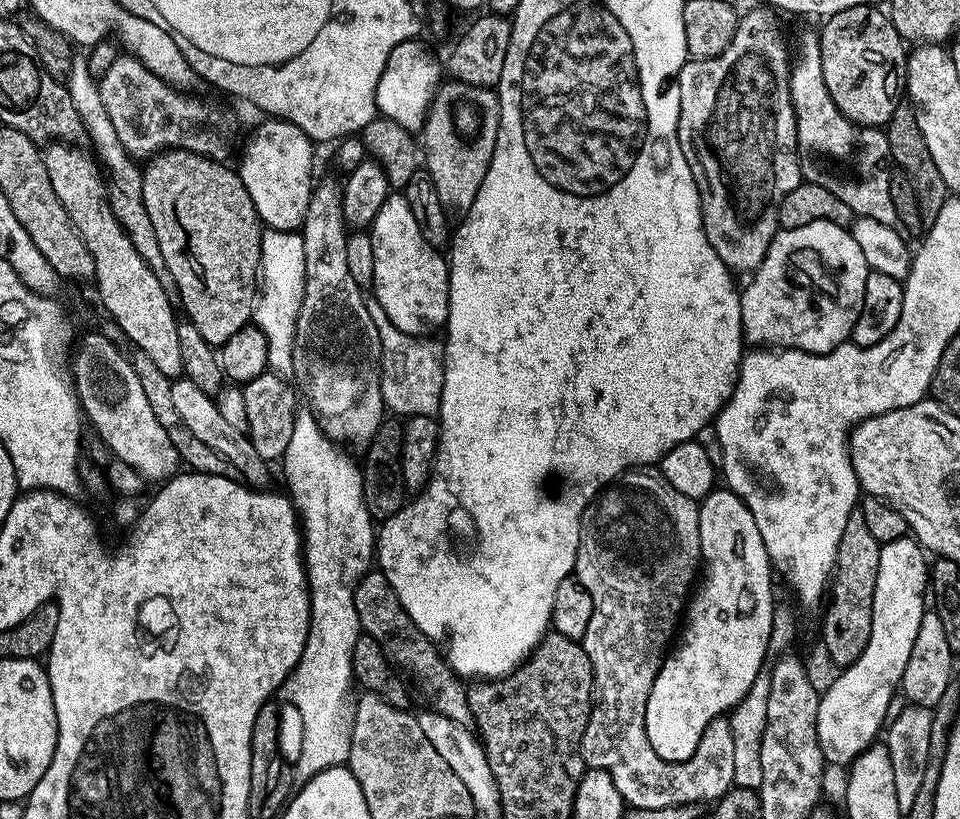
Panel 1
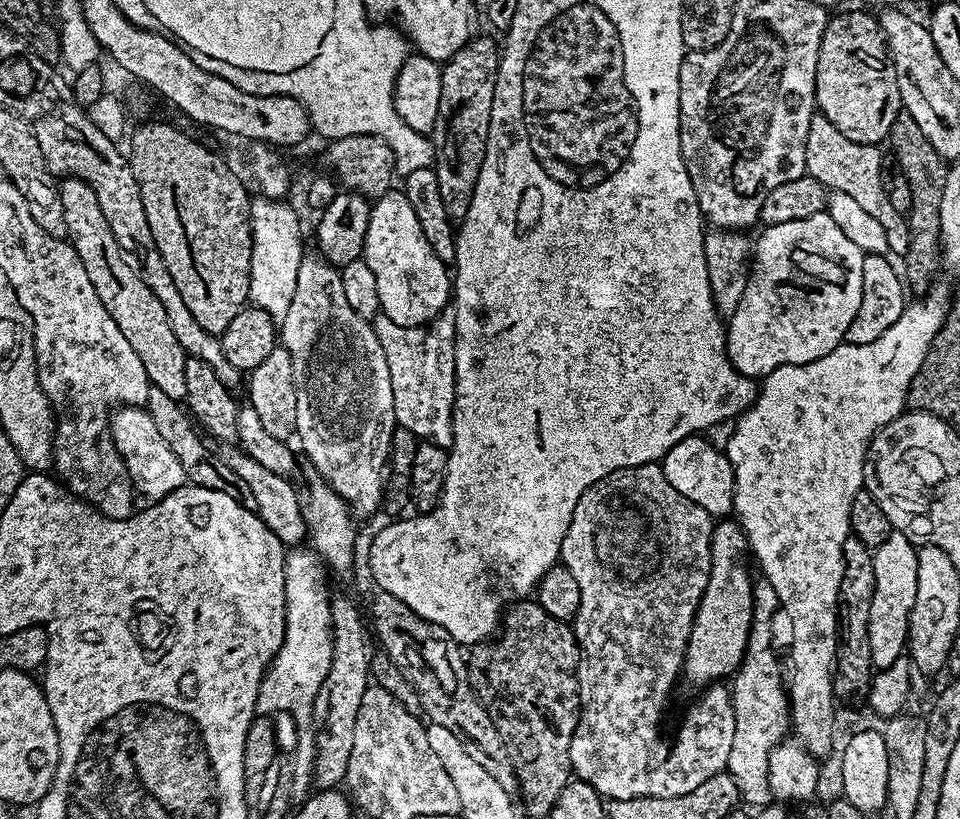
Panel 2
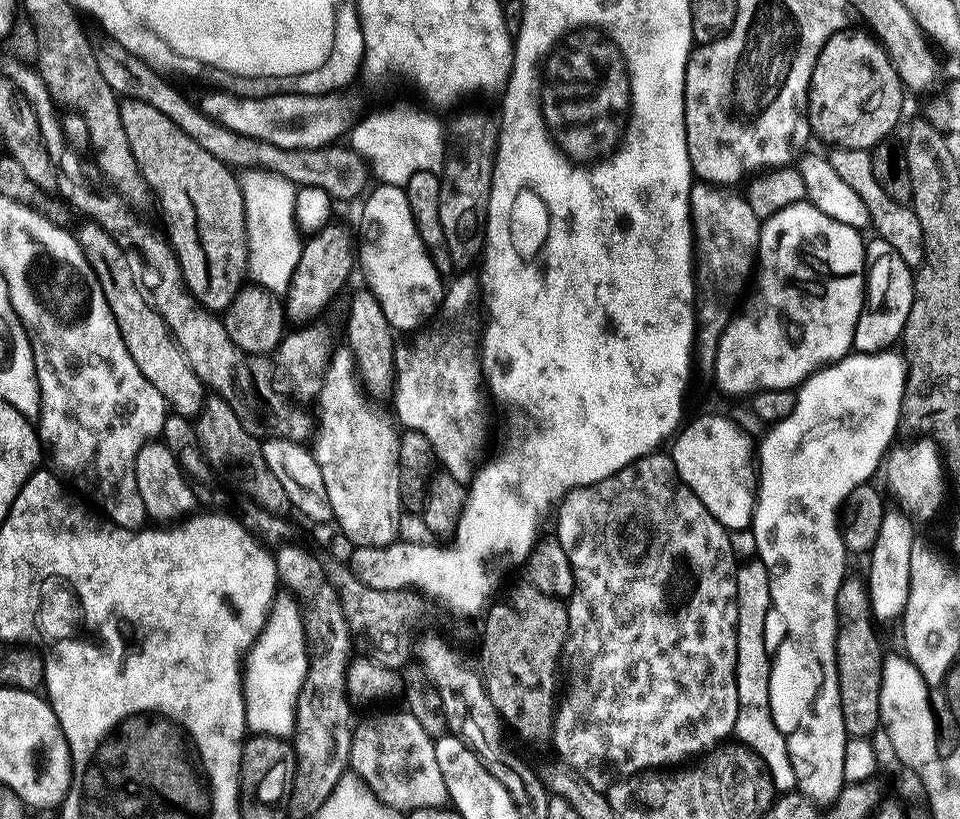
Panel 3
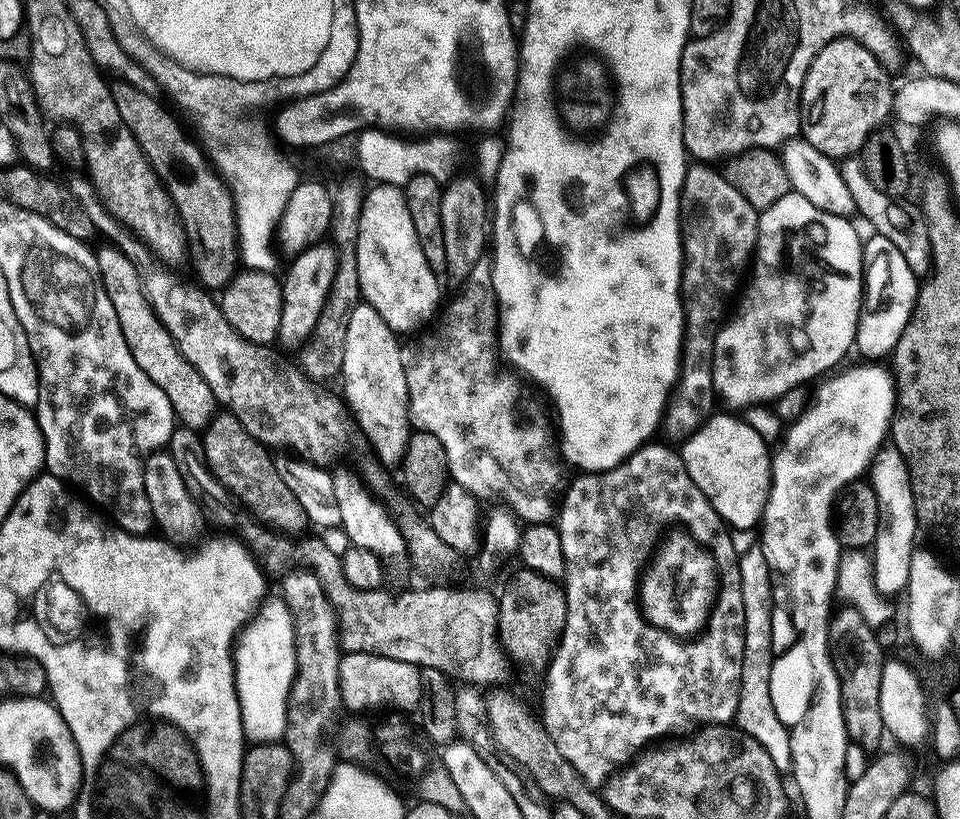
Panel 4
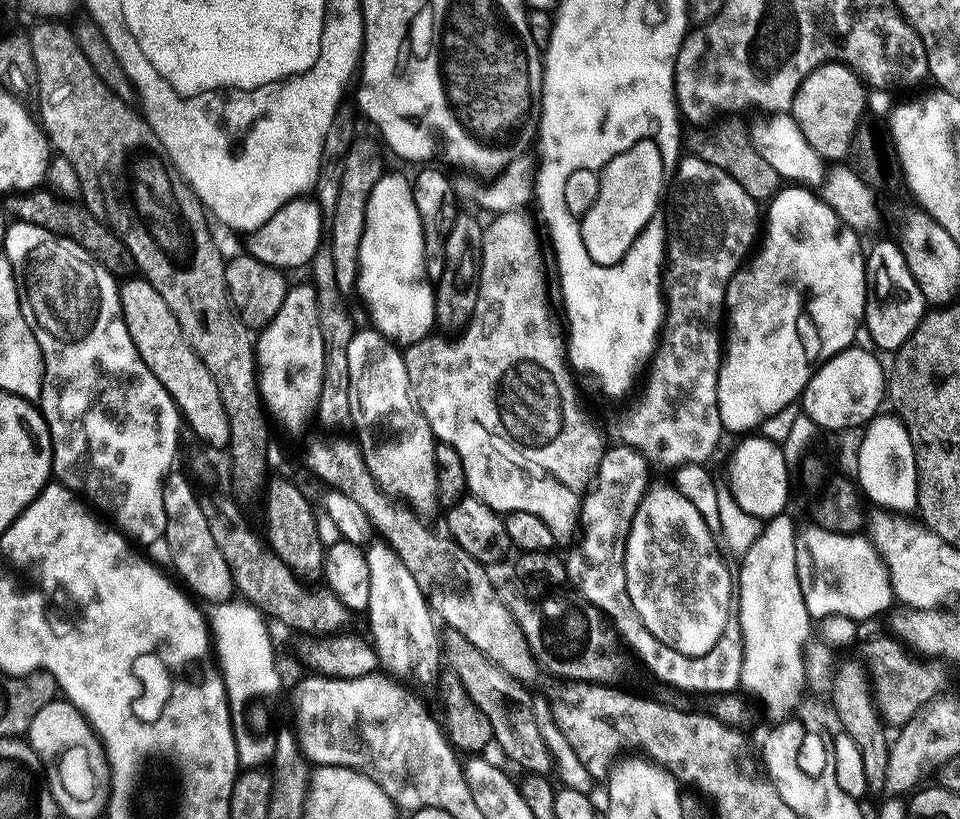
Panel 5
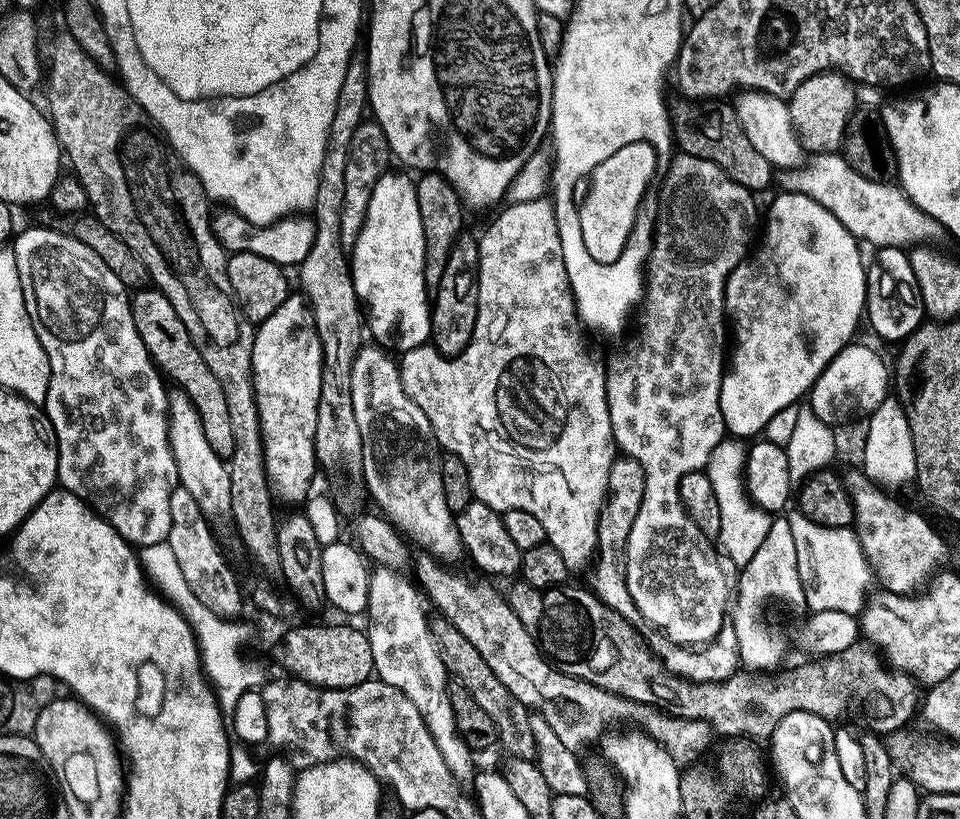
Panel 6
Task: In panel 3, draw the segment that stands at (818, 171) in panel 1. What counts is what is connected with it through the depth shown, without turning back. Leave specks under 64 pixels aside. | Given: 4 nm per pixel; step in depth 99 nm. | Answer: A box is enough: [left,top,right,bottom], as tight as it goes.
[826,147,924,270]

